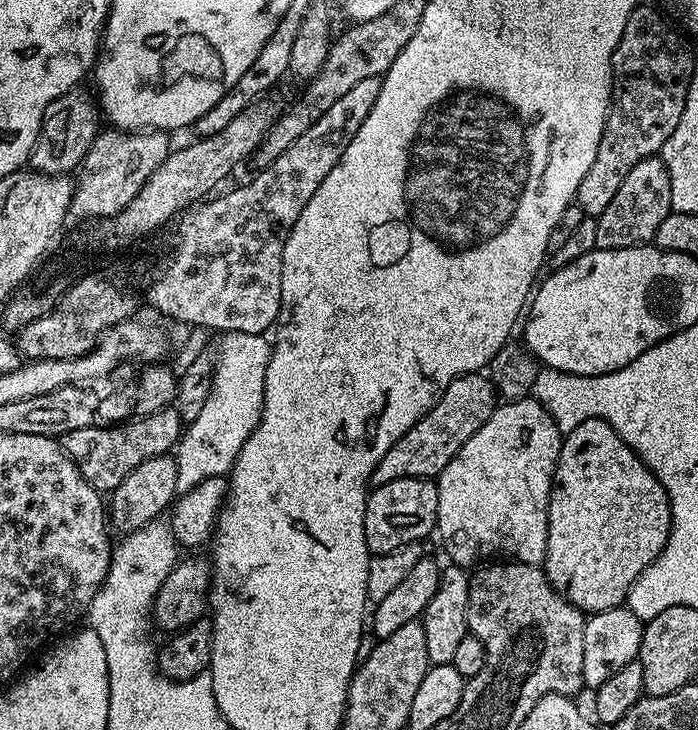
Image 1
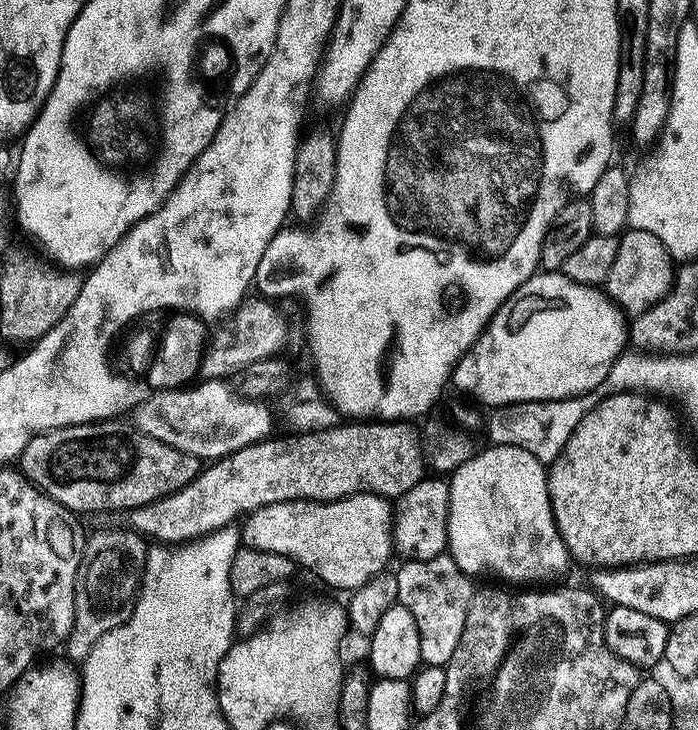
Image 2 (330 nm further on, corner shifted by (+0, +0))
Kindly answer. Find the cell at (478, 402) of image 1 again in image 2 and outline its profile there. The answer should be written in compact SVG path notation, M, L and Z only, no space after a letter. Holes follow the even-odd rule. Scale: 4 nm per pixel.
M344 423L329 428L326 432L305 433L304 438L290 441L284 449L276 448L275 439L269 438L211 461L185 488L179 488L177 492L155 500L153 504L131 509L127 513L128 520L132 523L131 531L141 532L142 535L156 540L152 542L159 542L164 546L183 546L210 532L217 532L219 528L235 525L241 518L247 517L249 512L257 512L262 506L287 500L341 500L347 496L357 496L359 492L399 498L418 481L425 479L422 440L408 429L407 423Z

